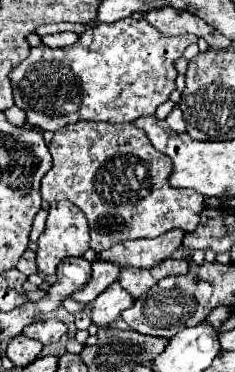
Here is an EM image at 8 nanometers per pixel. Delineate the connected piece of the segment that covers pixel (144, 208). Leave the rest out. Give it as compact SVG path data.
M74 123L74 125L66 125L58 131L54 131L54 139L50 141L50 153L52 153L52 169L44 175L42 179L42 199L48 201L48 203L54 203L54 201L60 201L60 199L68 199L70 203L74 203L76 207L80 207L88 219L88 227L90 227L90 249L94 249L96 253L112 247L116 241L122 243L126 239L142 239L142 237L158 237L170 229L182 229L182 231L194 231L200 223L200 213L204 209L204 197L196 191L190 191L190 189L176 189L170 185L170 173L172 173L172 161L170 157L166 157L164 153L156 151L152 147L152 143L146 139L146 135L136 129L132 123L120 123L120 125L106 125L106 123Z

